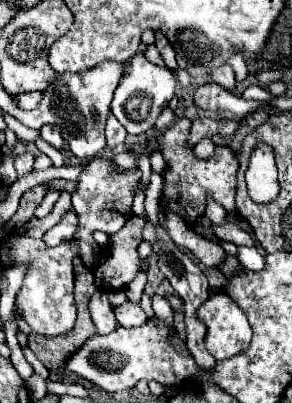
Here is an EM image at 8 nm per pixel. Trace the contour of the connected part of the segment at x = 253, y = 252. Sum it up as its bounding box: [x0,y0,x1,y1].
[238,247,266,271]

